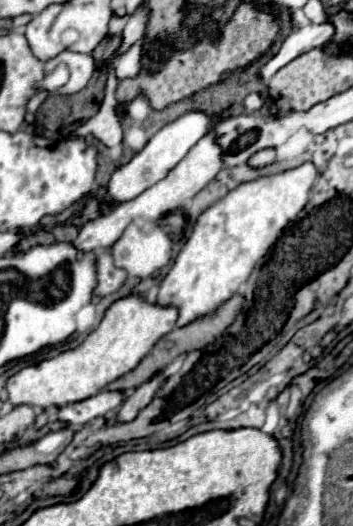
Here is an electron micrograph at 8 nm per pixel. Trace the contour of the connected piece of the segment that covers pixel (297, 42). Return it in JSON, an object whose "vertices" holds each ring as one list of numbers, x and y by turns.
{"vertices":[[331,22,307,24,307,26,299,28,299,30,293,30,285,38,279,52,261,68,263,82,267,82,277,70,281,70,293,58,297,58,297,56,301,56,301,54,305,54,305,52,309,52,313,48,321,48,323,44,327,44,333,34,335,34,335,26]]}

